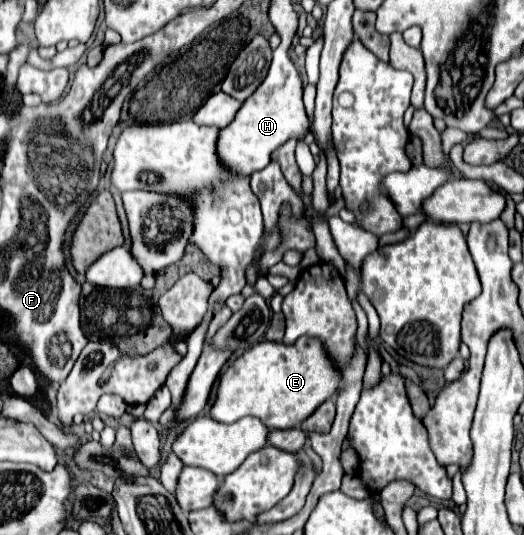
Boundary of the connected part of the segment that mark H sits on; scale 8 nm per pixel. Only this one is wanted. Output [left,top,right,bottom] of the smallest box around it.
[220,46,310,174]

